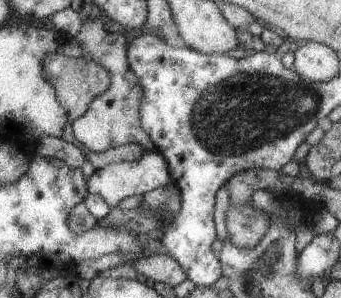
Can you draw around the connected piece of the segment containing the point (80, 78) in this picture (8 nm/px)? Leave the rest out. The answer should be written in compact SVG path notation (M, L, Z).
M48 53L44 63L42 63L42 77L45 81L52 85L55 91L56 103L67 113L68 121L64 129L62 129L62 138L64 141L76 143L74 135L72 135L72 123L76 119L80 119L88 109L88 103L97 95L102 95L106 89L110 87L110 75L108 71L94 61L82 59L82 57L68 57L61 53Z

